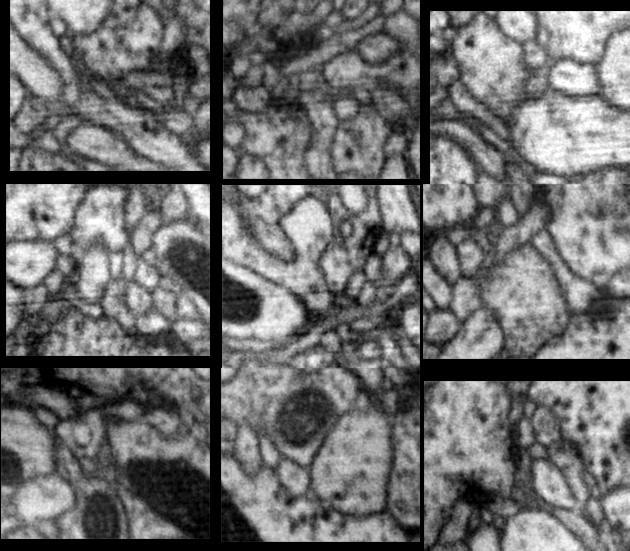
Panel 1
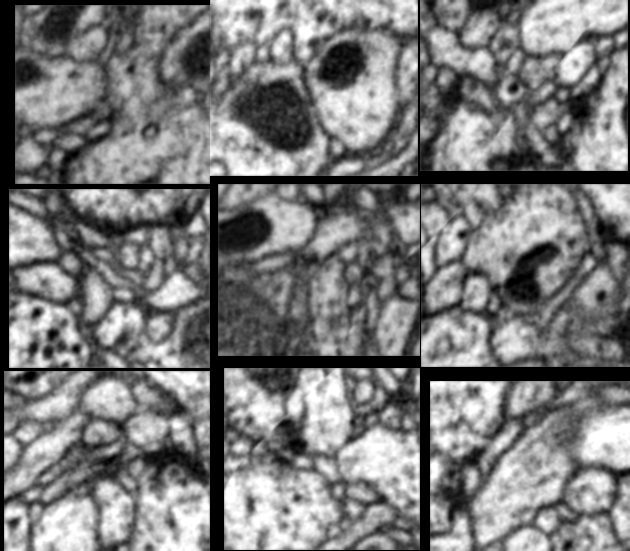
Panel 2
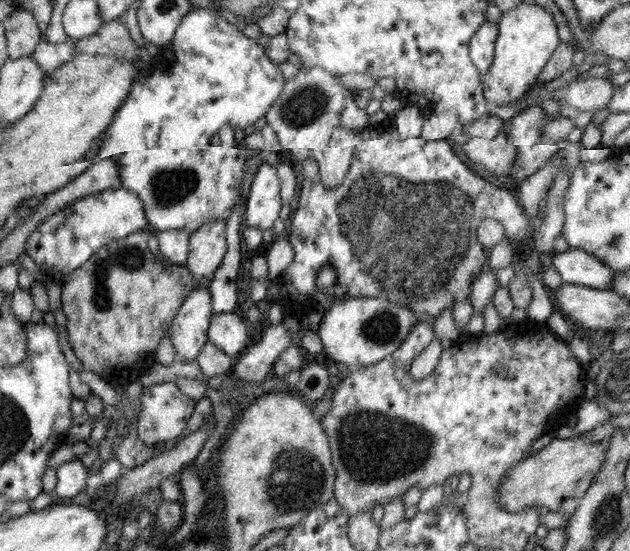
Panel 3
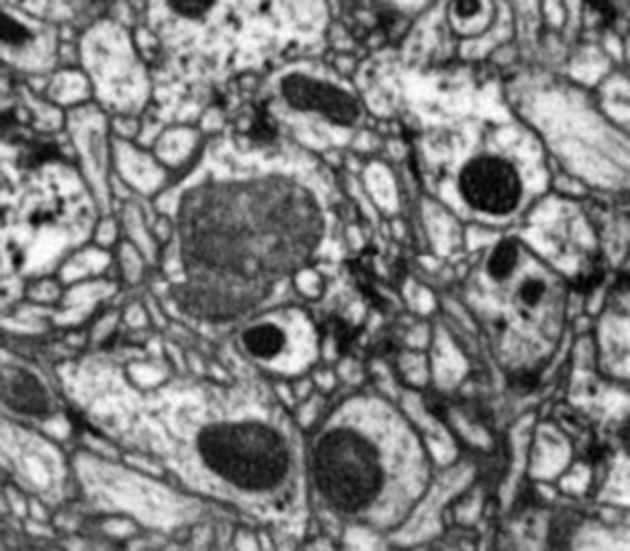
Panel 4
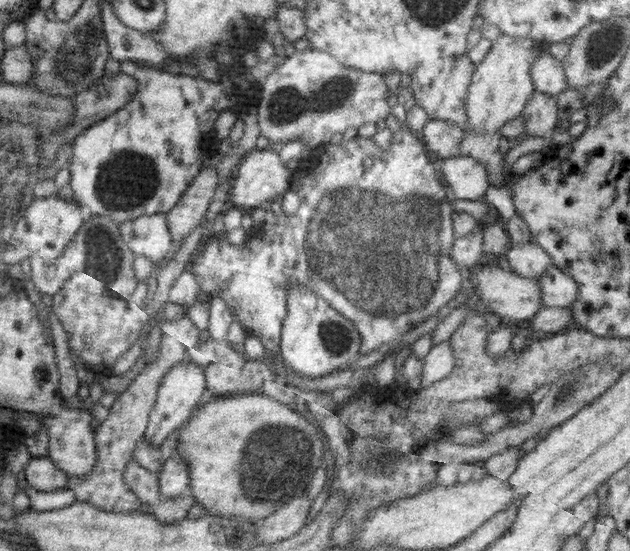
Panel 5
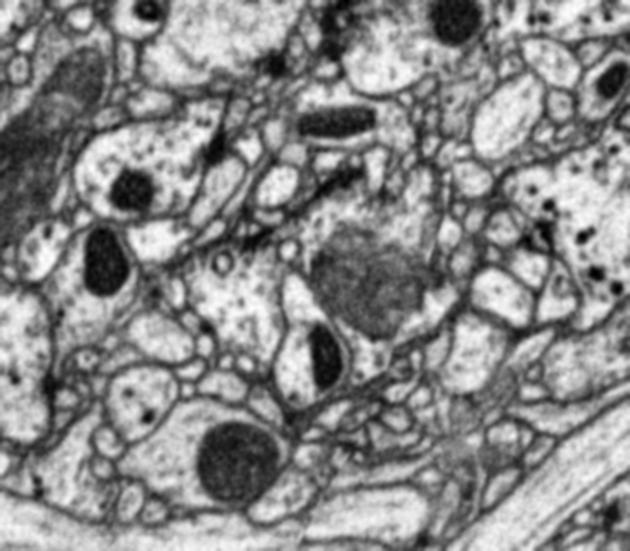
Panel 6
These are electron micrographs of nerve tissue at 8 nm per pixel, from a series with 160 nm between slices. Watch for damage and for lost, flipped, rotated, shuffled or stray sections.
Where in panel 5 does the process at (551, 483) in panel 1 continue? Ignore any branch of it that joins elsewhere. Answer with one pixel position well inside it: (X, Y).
(41, 473)

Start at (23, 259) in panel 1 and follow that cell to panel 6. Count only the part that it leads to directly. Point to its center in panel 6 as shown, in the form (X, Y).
(531, 266)

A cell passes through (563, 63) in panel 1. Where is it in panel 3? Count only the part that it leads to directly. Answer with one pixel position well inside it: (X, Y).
(22, 82)

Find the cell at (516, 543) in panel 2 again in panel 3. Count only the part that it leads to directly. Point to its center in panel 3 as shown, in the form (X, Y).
(81, 18)

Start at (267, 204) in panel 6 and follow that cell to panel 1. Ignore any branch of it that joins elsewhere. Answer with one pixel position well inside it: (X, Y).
(399, 215)

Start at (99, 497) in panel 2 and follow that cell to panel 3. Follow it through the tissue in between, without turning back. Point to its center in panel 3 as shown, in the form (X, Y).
(482, 47)

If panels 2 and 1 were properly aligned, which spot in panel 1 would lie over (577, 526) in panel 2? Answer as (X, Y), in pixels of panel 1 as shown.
(579, 49)

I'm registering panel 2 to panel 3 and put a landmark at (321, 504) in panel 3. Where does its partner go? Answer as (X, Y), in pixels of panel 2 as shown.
(323, 49)

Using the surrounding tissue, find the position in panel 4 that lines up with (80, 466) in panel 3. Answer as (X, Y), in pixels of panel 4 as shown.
(553, 469)

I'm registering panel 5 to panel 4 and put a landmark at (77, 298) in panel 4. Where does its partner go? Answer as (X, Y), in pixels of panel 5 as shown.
(550, 295)

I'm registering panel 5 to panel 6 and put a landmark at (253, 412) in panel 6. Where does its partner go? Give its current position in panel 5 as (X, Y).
(276, 407)

